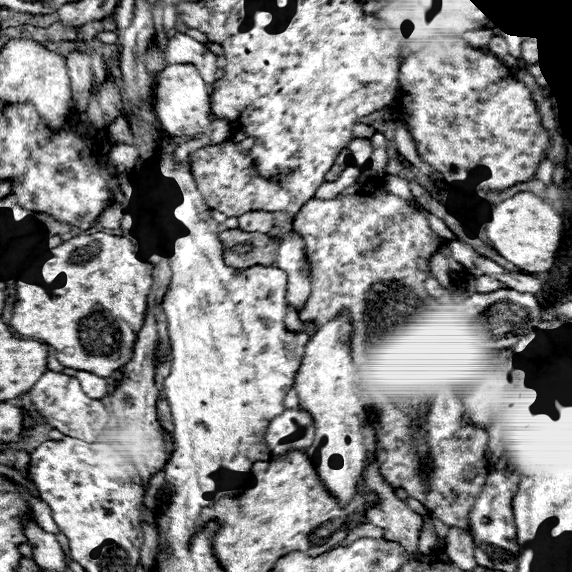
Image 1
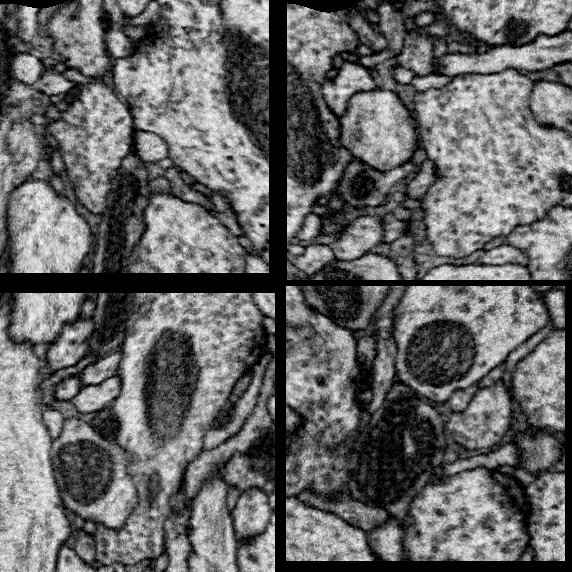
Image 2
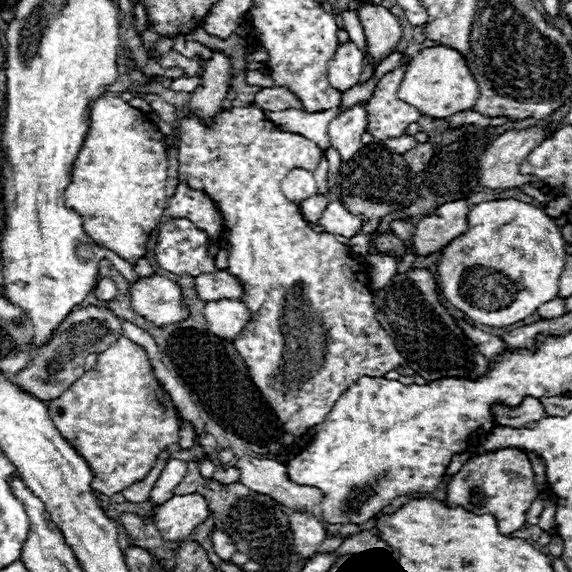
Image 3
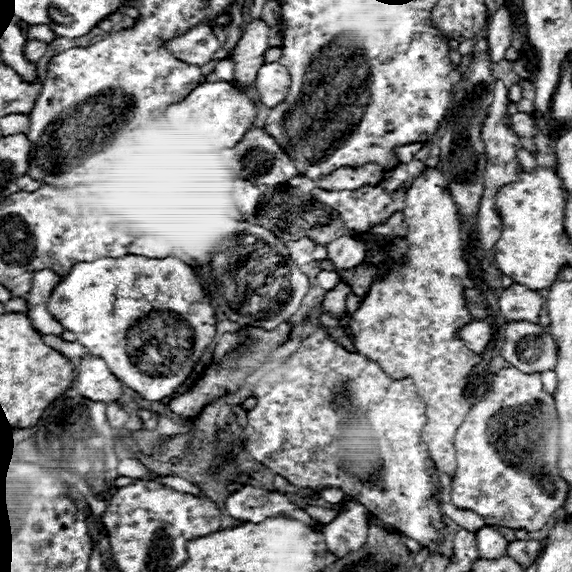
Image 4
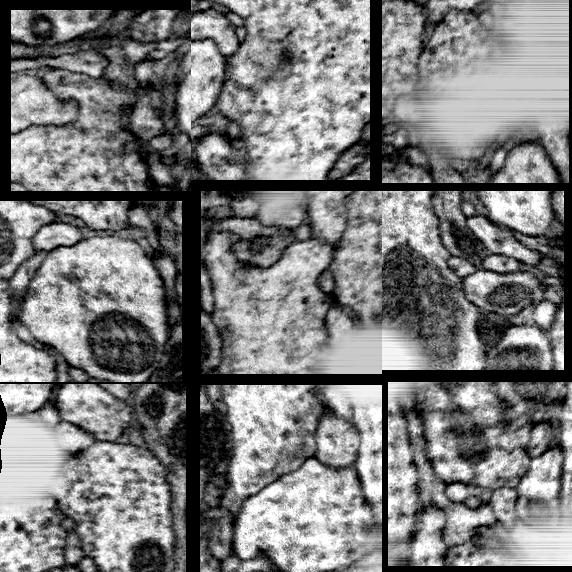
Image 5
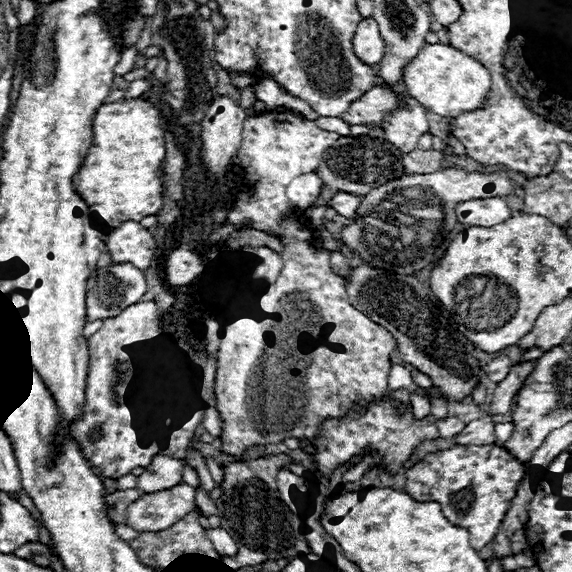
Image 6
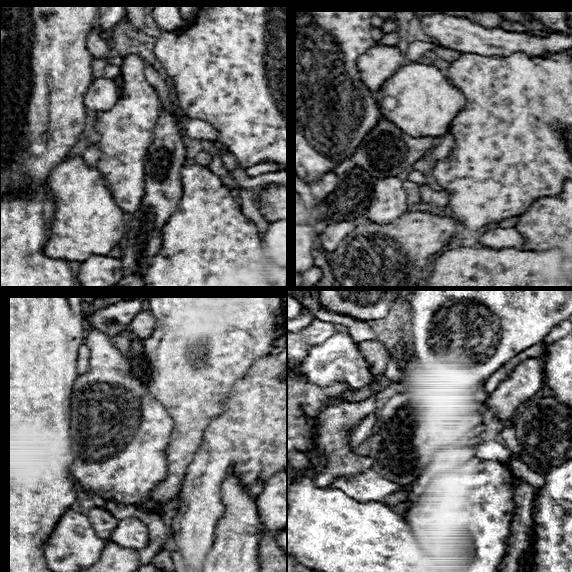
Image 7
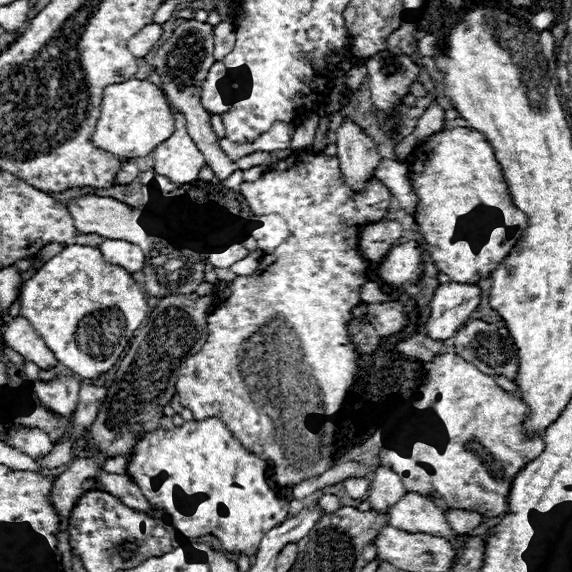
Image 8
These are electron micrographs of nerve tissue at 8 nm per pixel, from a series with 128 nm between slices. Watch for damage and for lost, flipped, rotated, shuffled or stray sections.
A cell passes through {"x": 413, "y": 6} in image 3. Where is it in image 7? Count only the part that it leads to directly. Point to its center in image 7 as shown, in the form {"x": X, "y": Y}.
{"x": 450, "y": 32}

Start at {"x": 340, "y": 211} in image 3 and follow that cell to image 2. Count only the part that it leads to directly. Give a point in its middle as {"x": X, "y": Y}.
{"x": 315, "y": 257}

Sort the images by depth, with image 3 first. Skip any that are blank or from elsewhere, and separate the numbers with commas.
3, 8, 6, 4, 7, 2, 5, 1

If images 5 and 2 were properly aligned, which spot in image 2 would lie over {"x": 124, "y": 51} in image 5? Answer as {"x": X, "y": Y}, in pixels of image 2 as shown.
{"x": 442, "y": 69}

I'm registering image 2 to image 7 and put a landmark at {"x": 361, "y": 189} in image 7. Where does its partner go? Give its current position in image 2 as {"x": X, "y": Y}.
{"x": 337, "y": 223}

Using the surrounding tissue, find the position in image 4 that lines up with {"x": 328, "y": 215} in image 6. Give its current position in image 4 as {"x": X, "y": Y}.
{"x": 316, "y": 269}

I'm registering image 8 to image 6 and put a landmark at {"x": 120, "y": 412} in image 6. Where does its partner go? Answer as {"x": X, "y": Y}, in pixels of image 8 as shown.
{"x": 471, "y": 458}

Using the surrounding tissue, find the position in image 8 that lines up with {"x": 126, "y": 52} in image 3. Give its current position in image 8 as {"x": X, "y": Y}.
{"x": 424, "y": 77}

